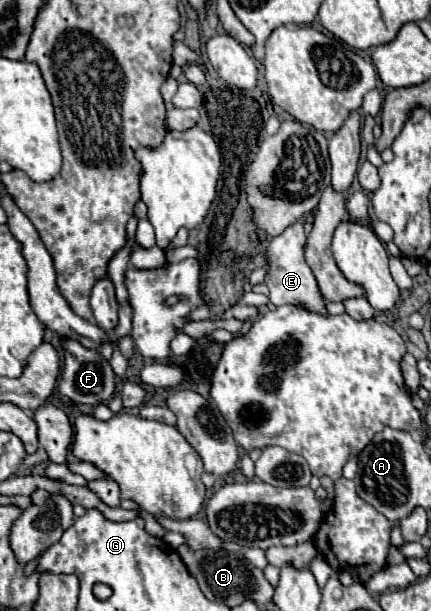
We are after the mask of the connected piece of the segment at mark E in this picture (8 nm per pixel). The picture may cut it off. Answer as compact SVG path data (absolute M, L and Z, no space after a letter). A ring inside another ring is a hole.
M293 223L289 225L281 235L277 235L271 245L269 245L269 263L271 263L271 271L267 275L267 287L269 287L269 301L273 305L303 305L307 311L311 313L317 313L317 315L323 315L327 317L329 311L327 311L327 301L325 297L321 295L319 291L319 285L315 281L315 275L313 271L309 269L309 265L305 263L305 257L303 257L303 245L307 241L307 235L305 235L305 229L303 229L303 223Z

